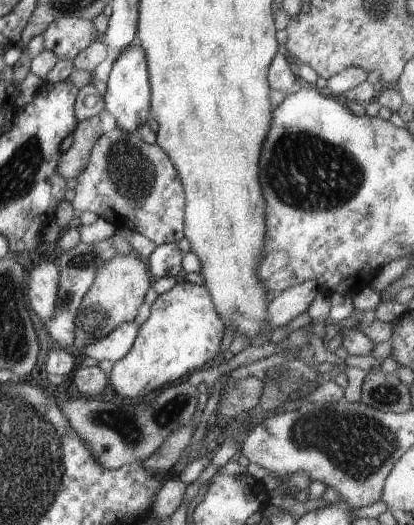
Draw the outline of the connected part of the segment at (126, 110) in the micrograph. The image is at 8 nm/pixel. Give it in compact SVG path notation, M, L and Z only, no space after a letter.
M141 46L125 48L114 61L106 83L105 108L116 119L117 126L129 133L136 132L150 114L150 81L145 50Z

